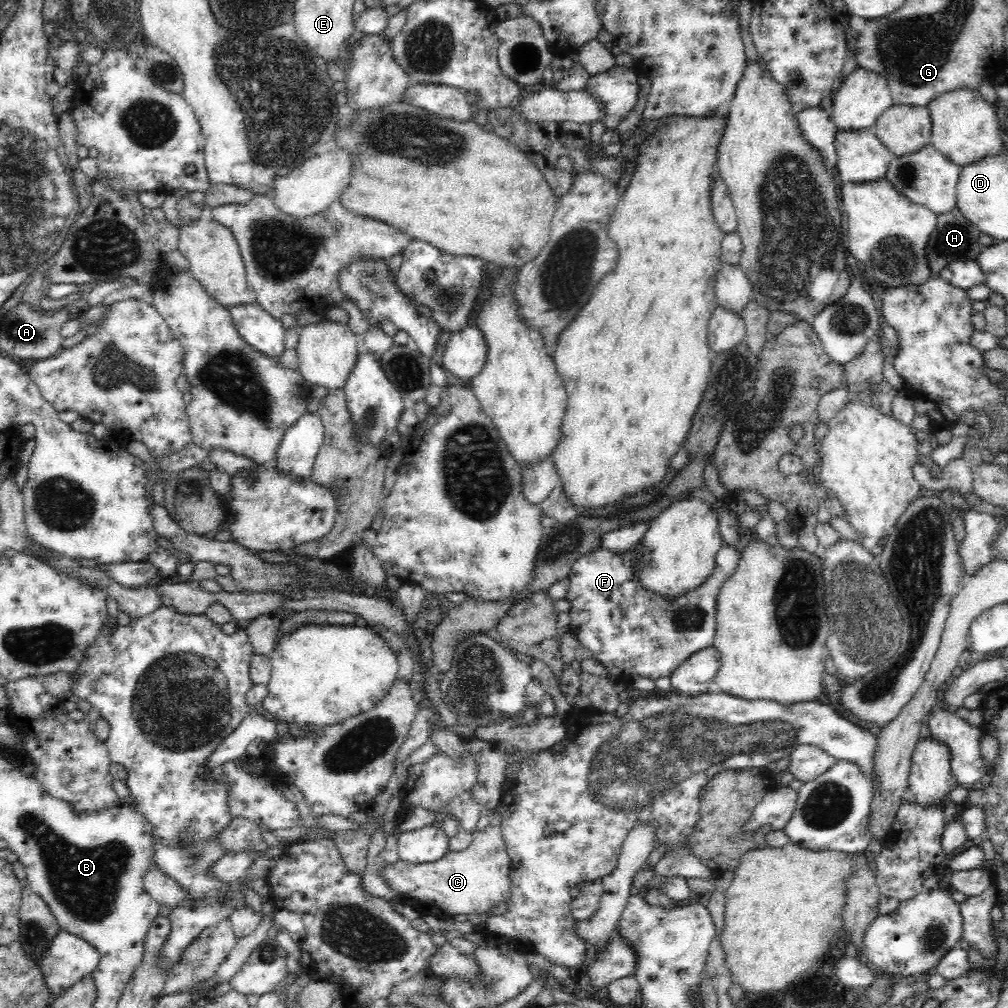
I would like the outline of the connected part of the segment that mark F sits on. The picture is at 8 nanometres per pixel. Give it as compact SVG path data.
M639 545L633 550L625 552L624 554L615 554L610 550L602 549L600 546L590 554L578 558L578 560L576 560L576 562L574 562L572 565L568 576L570 579L570 588L567 594L567 599L570 601L570 609L567 612L570 614L570 626L568 630L570 630L579 640L580 645L584 646L584 648L587 647L588 650L592 652L594 660L598 660L598 662L602 663L605 669L608 670L609 676L613 679L622 678L622 674L624 674L624 676L634 676L634 674L638 674L638 676L644 676L644 678L650 678L650 680L656 680L656 678L660 678L661 676L670 676L670 674L672 674L672 672L674 672L678 666L680 666L687 658L690 658L691 654L694 654L703 648L712 647L717 631L717 596L719 595L722 586L725 585L725 582L736 572L740 560L740 553L734 547L722 545L718 551L718 554L716 555L715 569L711 574L711 577L706 580L705 583L702 583L696 590L690 591L687 596L684 595L675 598L673 601L668 601L668 599L660 597L656 595L656 593L652 594L652 592L644 589L644 587L640 585L638 577L634 575L634 566L636 566L636 560L638 560L635 550L638 547Z

